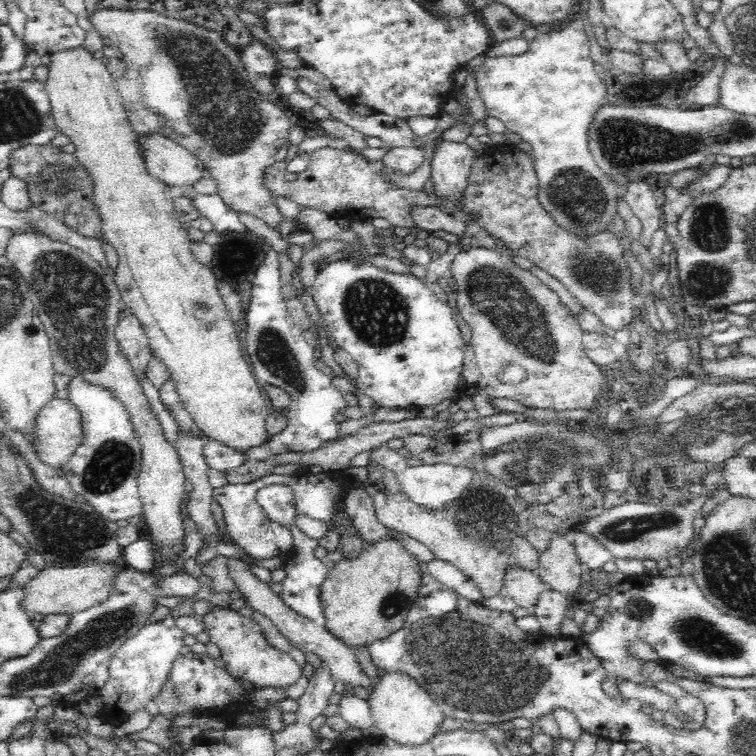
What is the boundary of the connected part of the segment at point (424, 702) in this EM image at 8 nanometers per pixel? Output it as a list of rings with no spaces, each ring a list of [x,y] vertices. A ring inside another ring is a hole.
[[[385,673],[378,679],[374,690],[367,699],[374,726],[381,732],[382,737],[389,738],[398,746],[422,746],[430,742],[442,722],[445,714],[436,705],[431,696],[410,677],[403,674]]]

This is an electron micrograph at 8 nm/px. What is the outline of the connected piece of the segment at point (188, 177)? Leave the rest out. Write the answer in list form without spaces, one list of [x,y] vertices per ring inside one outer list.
[[[140,135],[148,173],[160,182],[180,188],[193,187],[206,176],[205,166],[179,142],[164,136]]]

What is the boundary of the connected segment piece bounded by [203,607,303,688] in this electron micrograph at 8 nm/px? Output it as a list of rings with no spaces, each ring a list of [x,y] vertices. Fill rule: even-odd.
[[[229,607],[212,608],[203,616],[204,632],[210,637],[210,642],[221,650],[225,669],[236,678],[253,682],[257,688],[276,687],[288,688],[302,676],[302,668],[290,657],[290,653],[282,652],[264,638],[262,626],[253,616],[244,617],[240,612]]]

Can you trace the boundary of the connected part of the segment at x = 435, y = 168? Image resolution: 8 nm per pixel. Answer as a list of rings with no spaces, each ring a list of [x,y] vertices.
[[[441,140],[437,145],[430,160],[431,179],[434,190],[443,199],[442,209],[453,215],[467,185],[472,163],[477,159],[477,151],[465,140]]]

